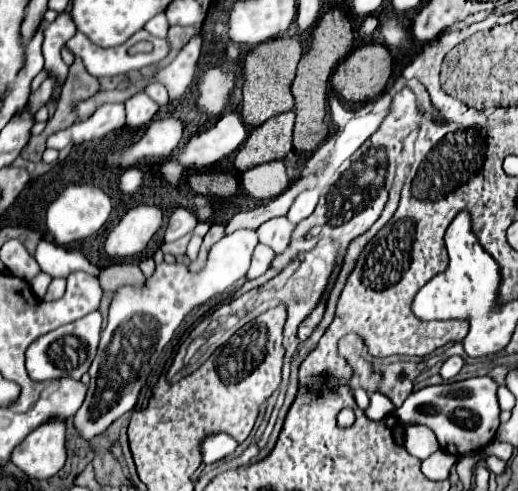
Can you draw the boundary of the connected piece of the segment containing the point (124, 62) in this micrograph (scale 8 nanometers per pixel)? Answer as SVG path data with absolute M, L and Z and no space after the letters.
M138 30L134 36L136 36L136 42L140 42L140 40L150 40L150 42L154 44L152 52L148 52L147 48L134 48L134 44L130 47L130 40L124 42L124 44L120 44L120 46L114 46L114 48L100 48L100 46L96 46L96 44L92 44L86 36L82 36L82 32L76 32L76 34L68 40L68 50L70 50L72 54L78 54L78 56L84 60L84 66L86 66L86 68L90 70L90 74L96 76L96 78L104 78L104 76L128 76L130 72L134 72L134 70L138 70L138 68L142 68L142 66L156 64L156 62L160 62L160 60L164 60L164 58L168 56L170 44L168 44L166 40L154 38L154 36L146 34L146 30Z

